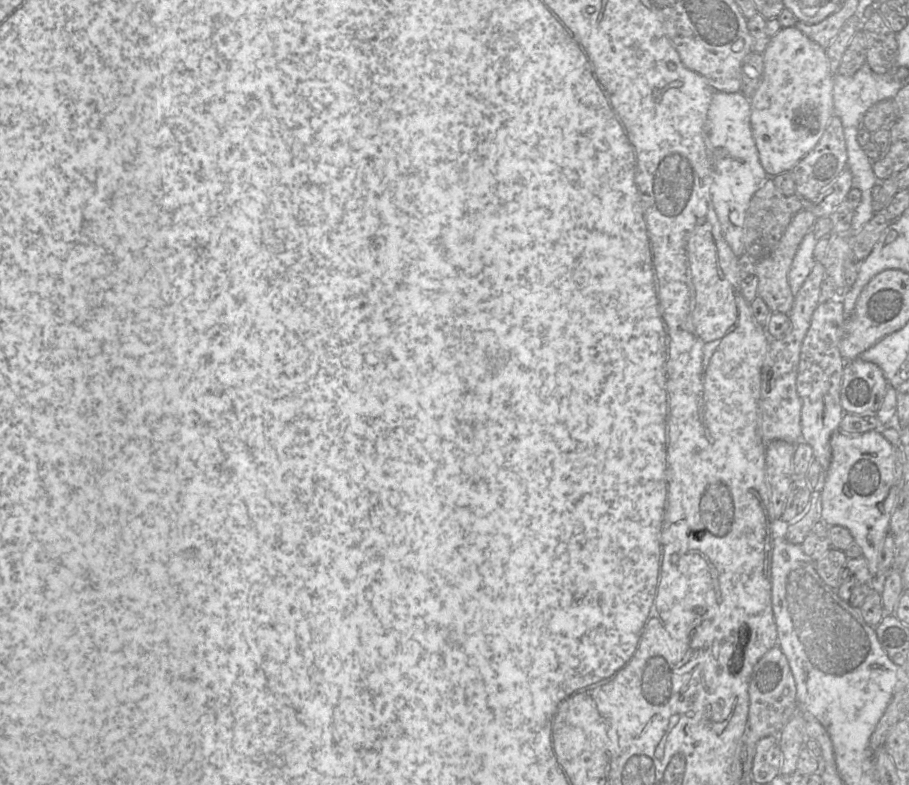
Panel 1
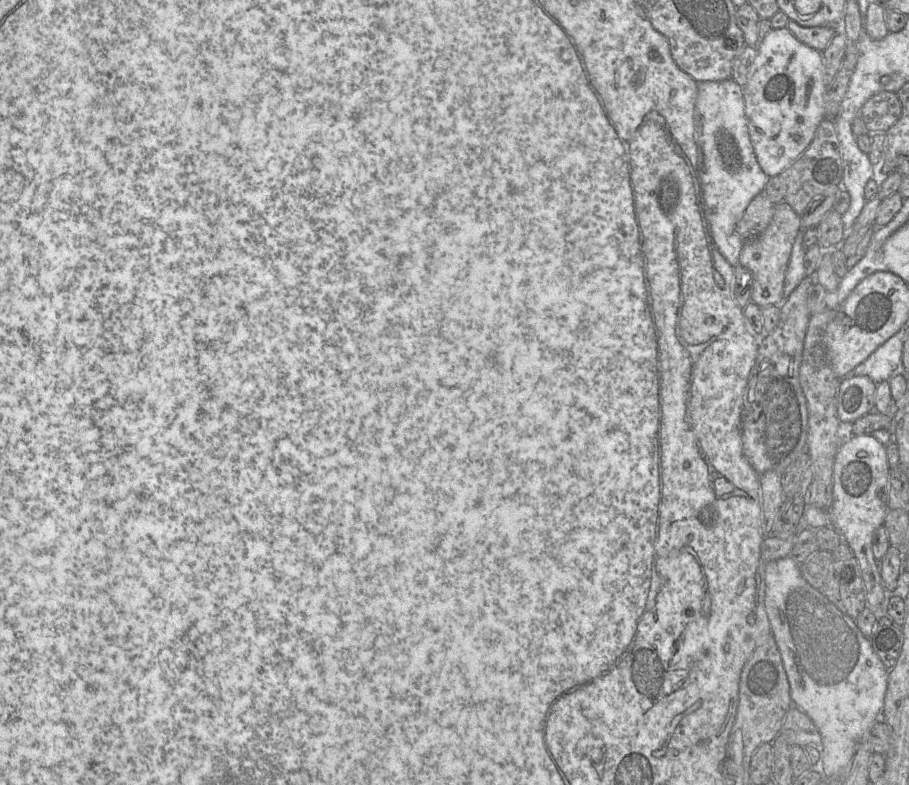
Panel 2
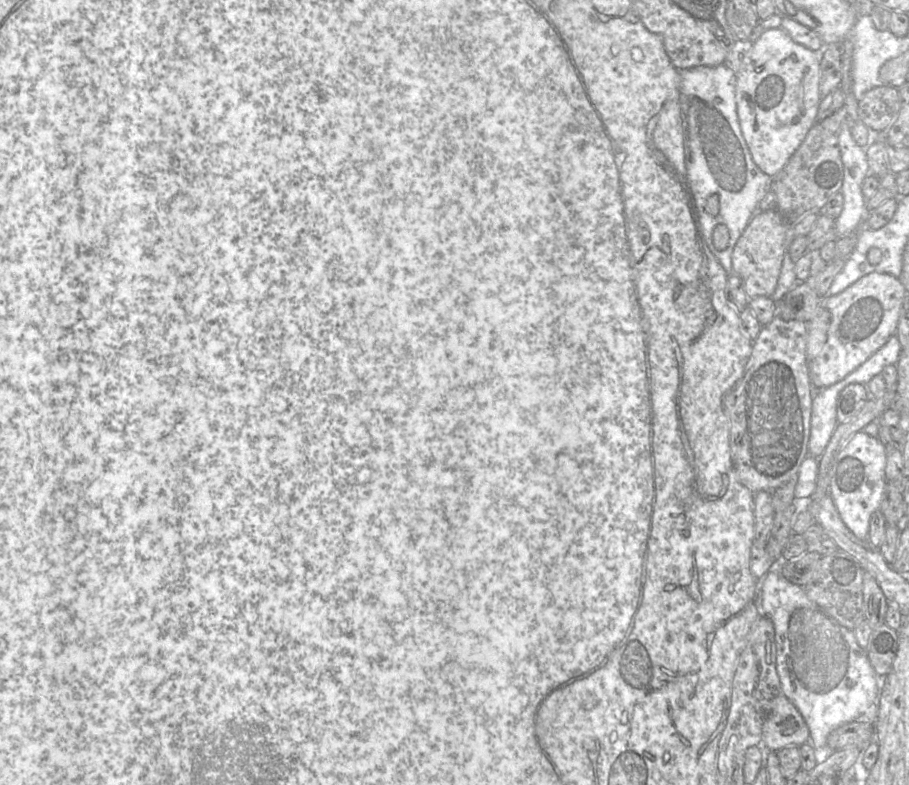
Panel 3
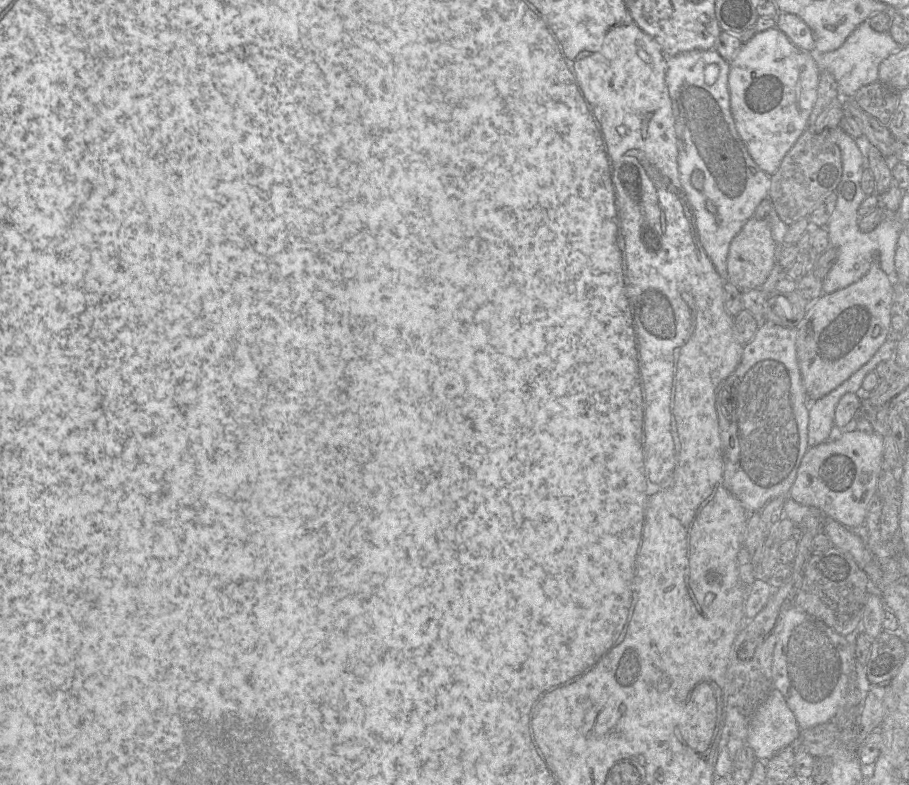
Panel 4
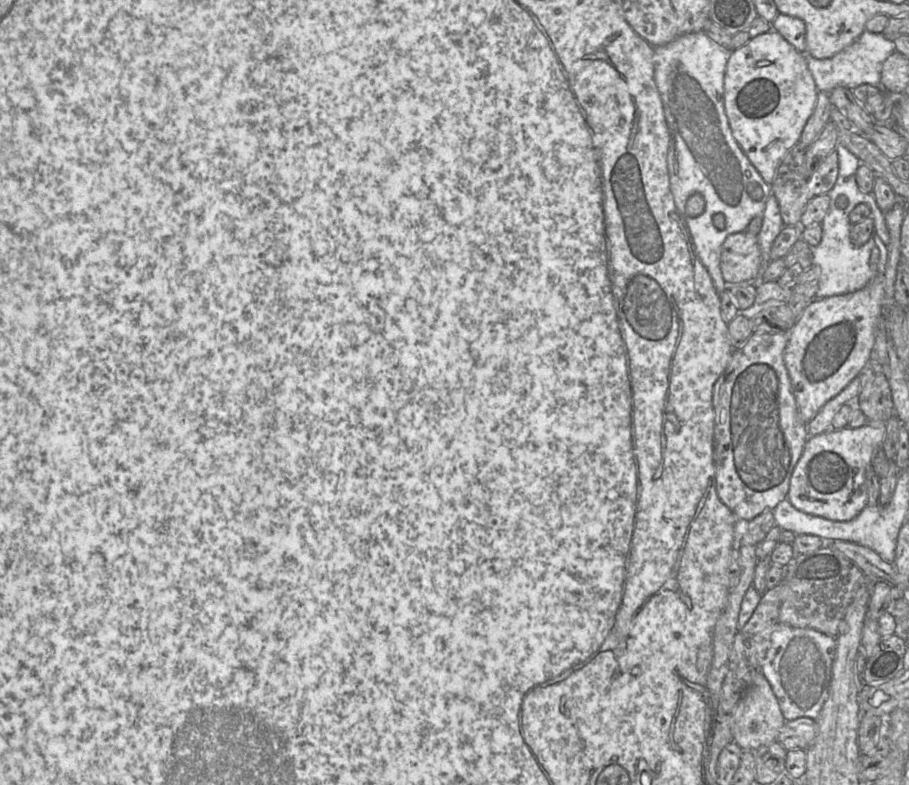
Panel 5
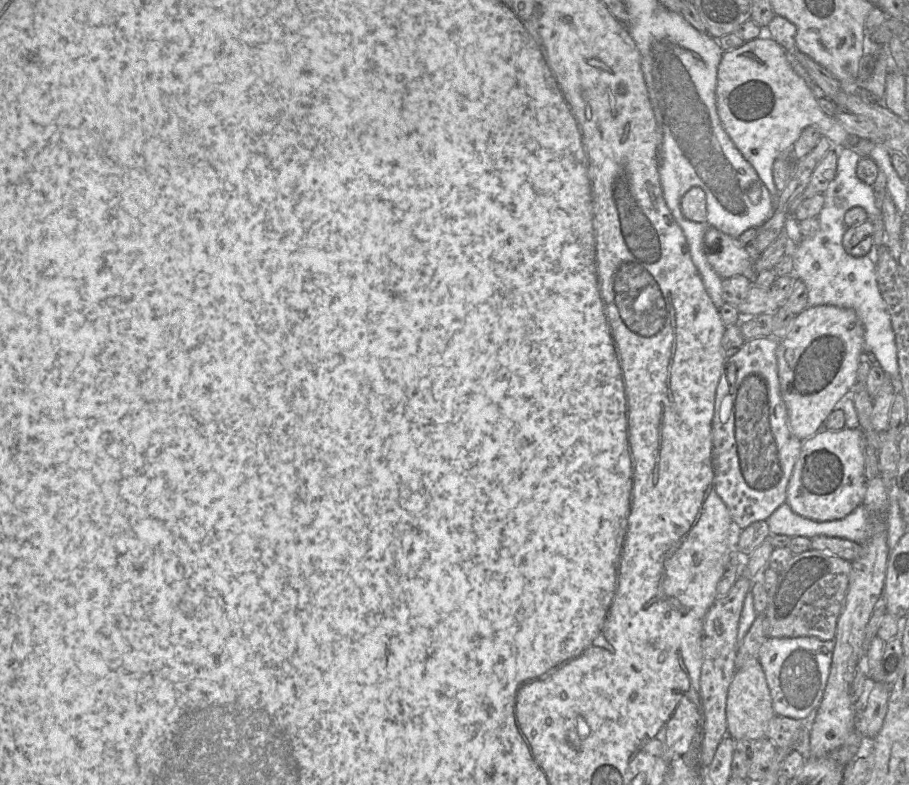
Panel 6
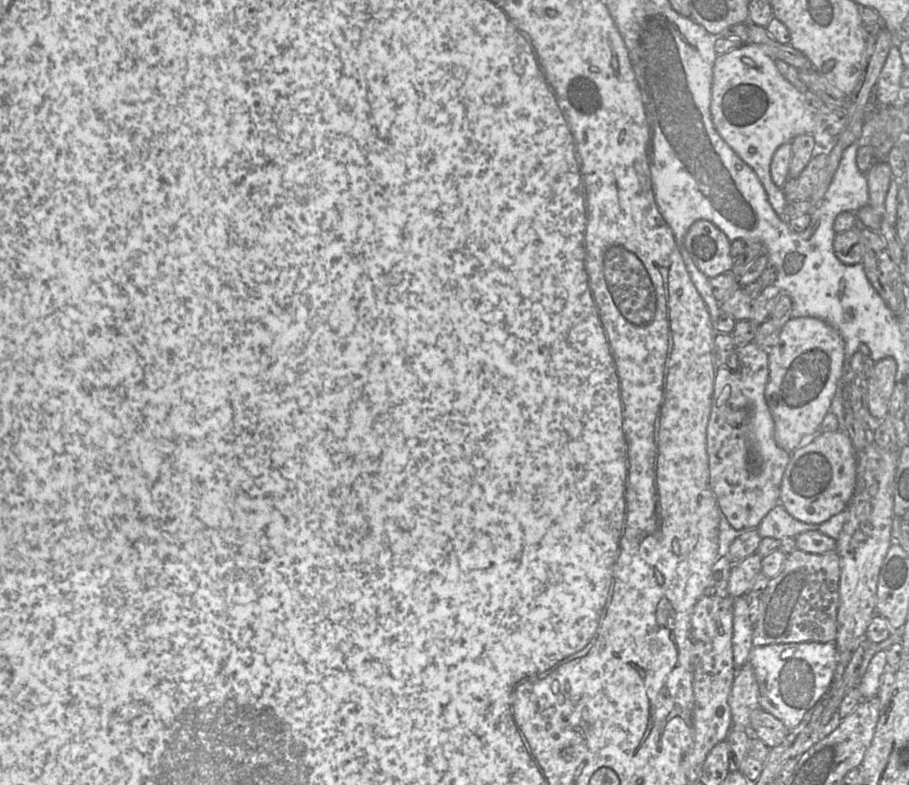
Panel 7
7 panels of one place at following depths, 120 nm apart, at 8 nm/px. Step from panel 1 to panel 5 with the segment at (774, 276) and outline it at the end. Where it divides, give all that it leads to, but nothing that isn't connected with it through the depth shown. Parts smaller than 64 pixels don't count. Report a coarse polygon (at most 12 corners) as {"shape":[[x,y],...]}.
{"shape":[[729,235],[720,268],[727,284],[753,281],[761,267],[757,235]]}

